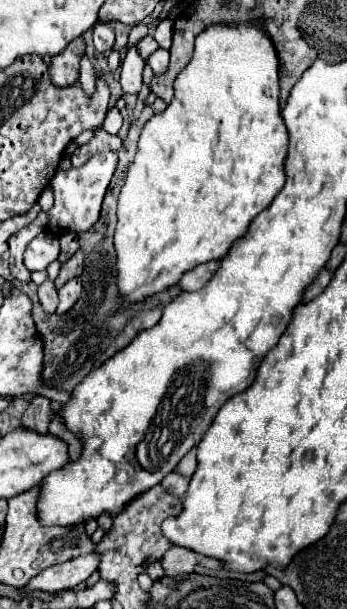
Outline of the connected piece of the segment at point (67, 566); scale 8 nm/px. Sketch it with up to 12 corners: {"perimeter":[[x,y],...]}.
{"perimeter":[[98,553],[42,571],[24,589],[74,589],[98,569]]}

